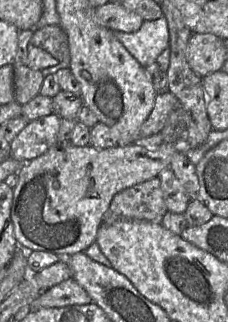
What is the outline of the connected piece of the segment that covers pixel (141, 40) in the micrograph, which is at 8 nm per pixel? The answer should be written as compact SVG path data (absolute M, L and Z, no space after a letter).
M164 16L156 20L144 21L134 33L113 32L144 68L154 63L161 52L170 47L168 23Z

